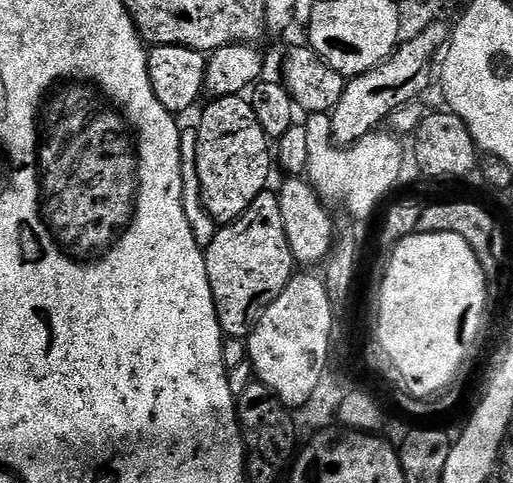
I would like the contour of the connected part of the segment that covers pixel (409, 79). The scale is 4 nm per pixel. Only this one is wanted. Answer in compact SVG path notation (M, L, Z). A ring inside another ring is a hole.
M434 21L420 36L401 42L386 62L379 63L366 73L351 76L344 84L342 101L338 101L336 108L330 112L333 140L340 145L357 143L362 137L373 134L379 128L376 126L383 124L390 113L402 105L417 102L434 82L432 62L435 59L437 62L438 52L449 38L449 28L444 28L440 21Z

